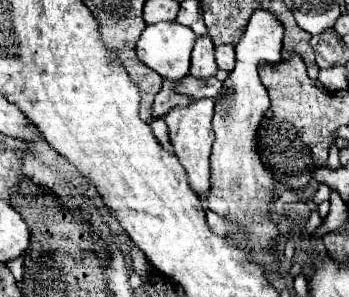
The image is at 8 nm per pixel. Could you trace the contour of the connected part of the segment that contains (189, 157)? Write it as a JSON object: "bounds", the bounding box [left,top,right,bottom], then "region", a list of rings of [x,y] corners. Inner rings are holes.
{"bounds":[164,97,214,195],"region":[[[208,97],[192,101],[186,107],[174,107],[164,117],[164,121],[168,125],[174,155],[178,157],[182,167],[186,169],[188,183],[198,195],[202,195],[210,189],[210,149],[214,143],[212,117],[214,117],[214,99],[208,99]]]}

